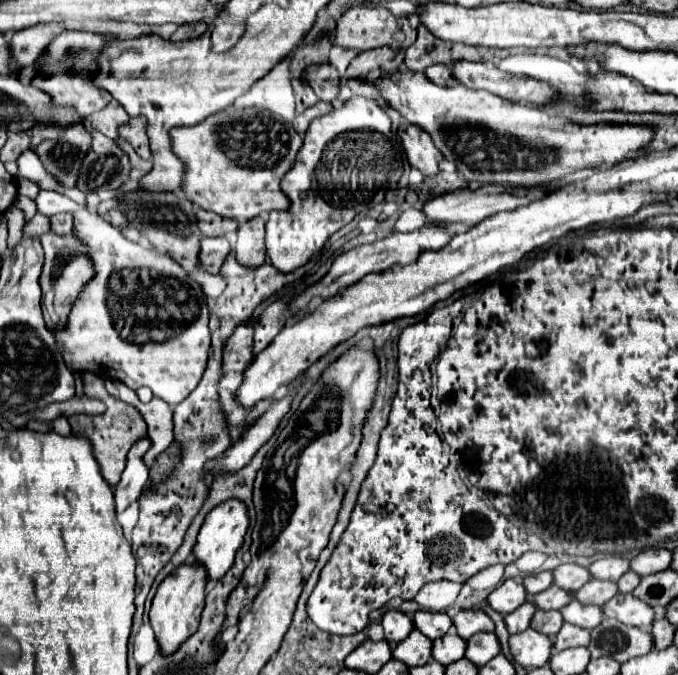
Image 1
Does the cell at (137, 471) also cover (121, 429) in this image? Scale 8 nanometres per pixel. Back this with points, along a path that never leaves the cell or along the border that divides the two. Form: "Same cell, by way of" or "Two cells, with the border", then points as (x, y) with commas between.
Two cells, with the border (113, 489), (121, 481), (122, 473), (126, 468), (127, 454), (131, 446), (137, 440), (147, 435)

